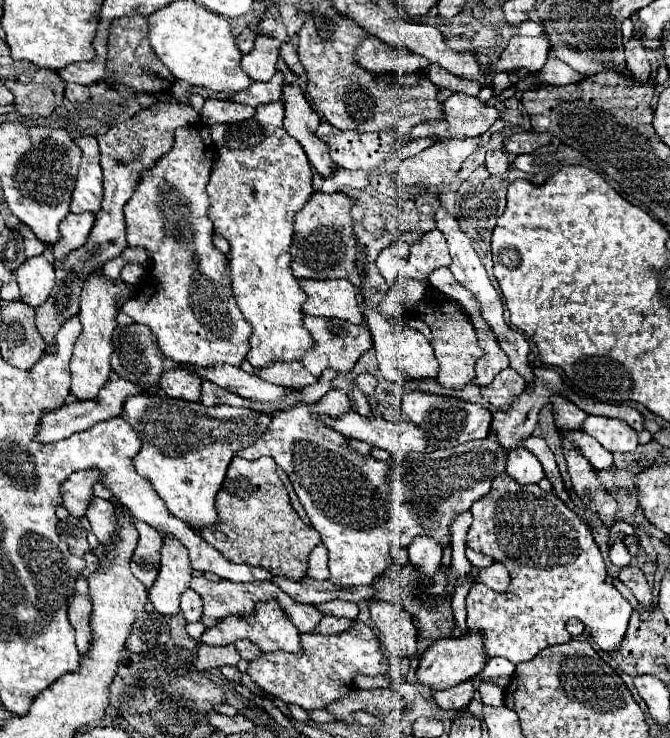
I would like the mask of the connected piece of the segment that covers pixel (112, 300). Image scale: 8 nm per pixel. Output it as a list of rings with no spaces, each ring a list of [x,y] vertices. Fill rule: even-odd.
[[[102,270],[90,272],[88,282],[84,282],[82,294],[80,294],[80,312],[78,318],[82,322],[82,334],[78,336],[74,344],[74,356],[70,362],[72,372],[72,394],[78,400],[92,400],[98,390],[106,384],[110,378],[110,354],[112,354],[112,332],[116,328],[114,316],[120,312],[118,298],[130,300],[132,294],[124,282],[112,282]]]

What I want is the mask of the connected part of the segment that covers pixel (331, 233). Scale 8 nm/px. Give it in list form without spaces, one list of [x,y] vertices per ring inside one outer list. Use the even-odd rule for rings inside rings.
[[[314,192],[308,204],[296,214],[296,226],[290,244],[290,268],[296,278],[350,278],[350,274],[356,270],[358,260],[358,242],[354,236],[356,222],[352,218],[352,206],[354,200],[342,192]]]

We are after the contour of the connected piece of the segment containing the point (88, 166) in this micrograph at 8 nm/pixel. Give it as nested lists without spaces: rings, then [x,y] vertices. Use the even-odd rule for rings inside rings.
[[[82,136],[76,140],[82,148],[82,164],[72,192],[70,212],[98,212],[102,202],[102,170],[98,162],[98,142],[94,136]]]

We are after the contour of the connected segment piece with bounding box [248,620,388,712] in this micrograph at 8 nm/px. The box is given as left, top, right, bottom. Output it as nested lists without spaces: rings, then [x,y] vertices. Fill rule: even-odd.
[[[352,620],[352,628],[340,634],[302,634],[302,654],[262,654],[248,666],[248,676],[262,690],[262,694],[258,694],[260,698],[278,698],[284,704],[296,704],[306,712],[312,712],[326,708],[350,692],[356,674],[378,676],[386,674],[386,670],[388,660],[380,652],[380,640],[374,630],[360,620]]]

